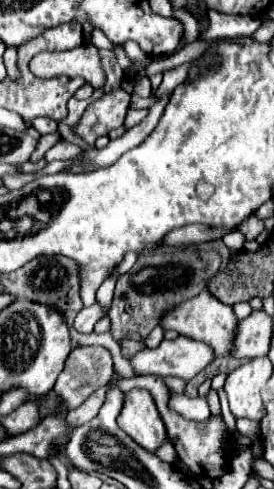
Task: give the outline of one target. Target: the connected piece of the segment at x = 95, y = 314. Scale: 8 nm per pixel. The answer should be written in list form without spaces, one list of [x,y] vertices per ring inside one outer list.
[[[96,302],[94,306],[82,308],[82,310],[78,312],[78,316],[74,318],[74,328],[76,328],[78,332],[82,332],[82,334],[90,334],[92,328],[94,328],[94,324],[96,324],[100,318],[102,318],[102,310],[100,310],[100,304]]]

